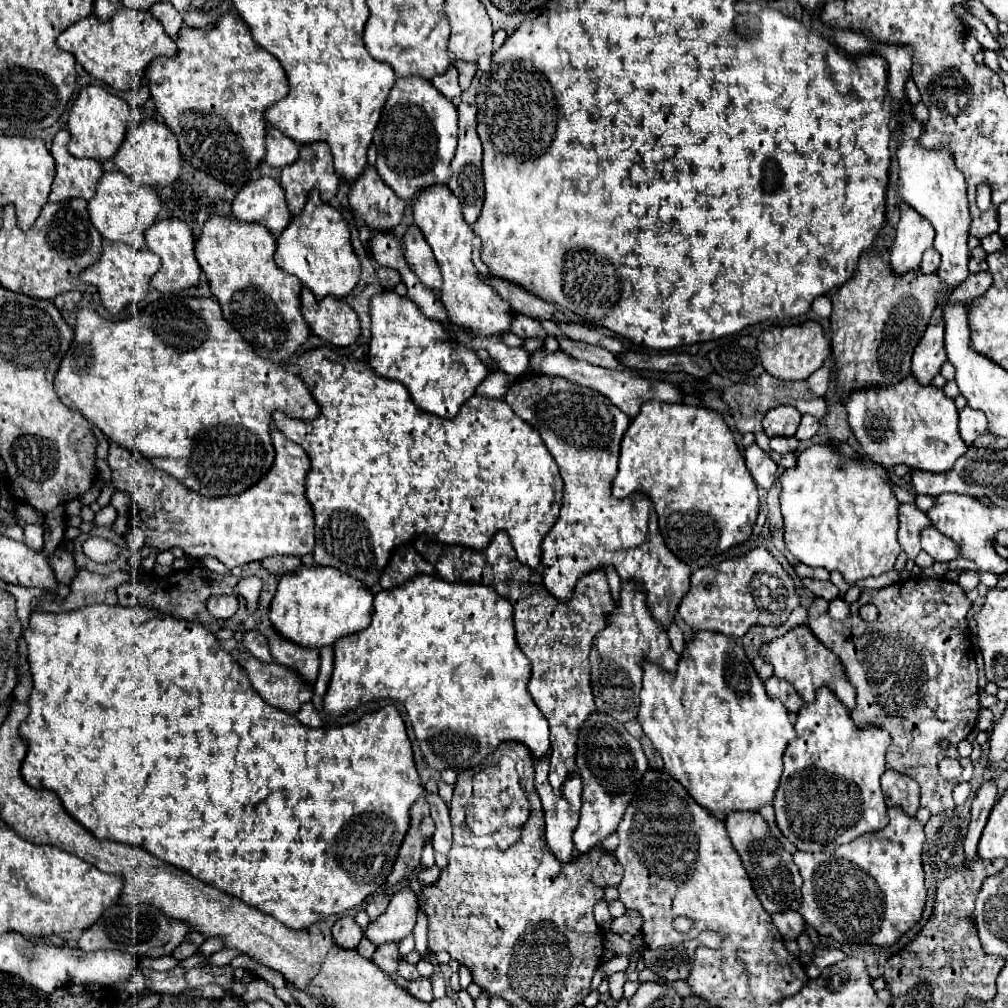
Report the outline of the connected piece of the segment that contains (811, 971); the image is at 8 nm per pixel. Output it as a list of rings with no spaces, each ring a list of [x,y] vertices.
[[[816,948],[814,950],[814,956],[812,956],[812,962],[810,966],[806,968],[806,974],[810,978],[818,978],[820,972],[826,968],[826,966],[832,966],[840,960],[844,960],[848,954],[844,950],[836,950],[836,948]]]

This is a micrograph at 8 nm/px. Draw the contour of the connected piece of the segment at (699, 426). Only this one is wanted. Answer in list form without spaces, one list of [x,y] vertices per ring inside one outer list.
[[[648,400],[642,404],[638,416],[630,420],[620,442],[620,462],[618,474],[612,480],[612,494],[616,494],[616,498],[624,498],[632,492],[644,492],[650,496],[666,546],[692,570],[704,566],[712,556],[728,550],[730,546],[748,540],[760,508],[756,482],[748,472],[744,456],[740,454],[732,430],[724,422],[722,414],[682,402]]]

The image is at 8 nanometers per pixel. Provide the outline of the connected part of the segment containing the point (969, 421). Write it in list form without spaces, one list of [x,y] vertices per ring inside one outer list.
[[[970,406],[960,410],[960,436],[970,446],[976,436],[980,436],[986,430],[986,418],[980,414],[980,410],[972,410]]]

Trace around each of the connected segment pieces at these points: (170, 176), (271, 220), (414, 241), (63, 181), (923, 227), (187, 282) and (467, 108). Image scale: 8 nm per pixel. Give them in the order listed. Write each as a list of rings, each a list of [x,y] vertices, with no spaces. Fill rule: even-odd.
[[[156,120],[140,122],[130,132],[130,136],[118,148],[118,152],[114,156],[114,164],[118,166],[118,170],[128,174],[128,178],[132,182],[146,184],[146,186],[166,186],[178,178],[180,168],[182,168],[176,136],[168,130],[168,126],[164,126],[162,122],[156,122]]]
[[[270,176],[244,184],[232,202],[232,214],[242,222],[264,224],[276,238],[292,218],[280,182]]]
[[[410,226],[404,236],[404,256],[416,276],[430,288],[430,290],[440,290],[440,268],[436,266],[436,260],[432,258],[432,250],[420,230],[416,226]]]
[[[60,130],[52,142],[52,156],[56,160],[56,178],[52,184],[50,200],[60,202],[68,198],[90,200],[96,192],[96,184],[102,176],[102,164],[92,158],[76,158],[68,152],[70,134]]]
[[[906,202],[900,204],[900,220],[896,226],[896,240],[890,254],[890,264],[894,272],[904,274],[908,270],[918,270],[922,252],[932,246],[934,230],[932,224],[916,214]]]
[[[160,220],[156,222],[152,228],[148,228],[146,232],[146,246],[148,250],[152,250],[154,254],[158,254],[162,258],[162,266],[160,270],[152,276],[150,286],[154,290],[160,292],[170,292],[170,290],[182,290],[182,288],[190,288],[200,280],[200,264],[194,256],[194,234],[190,230],[190,226],[182,220]]]
[[[460,104],[458,106],[460,114],[460,136],[458,136],[458,148],[456,156],[452,160],[452,178],[448,182],[448,188],[454,192],[454,196],[462,204],[462,216],[468,224],[474,224],[480,210],[482,210],[482,200],[484,200],[484,182],[482,182],[482,144],[476,134],[476,106],[472,104]]]

